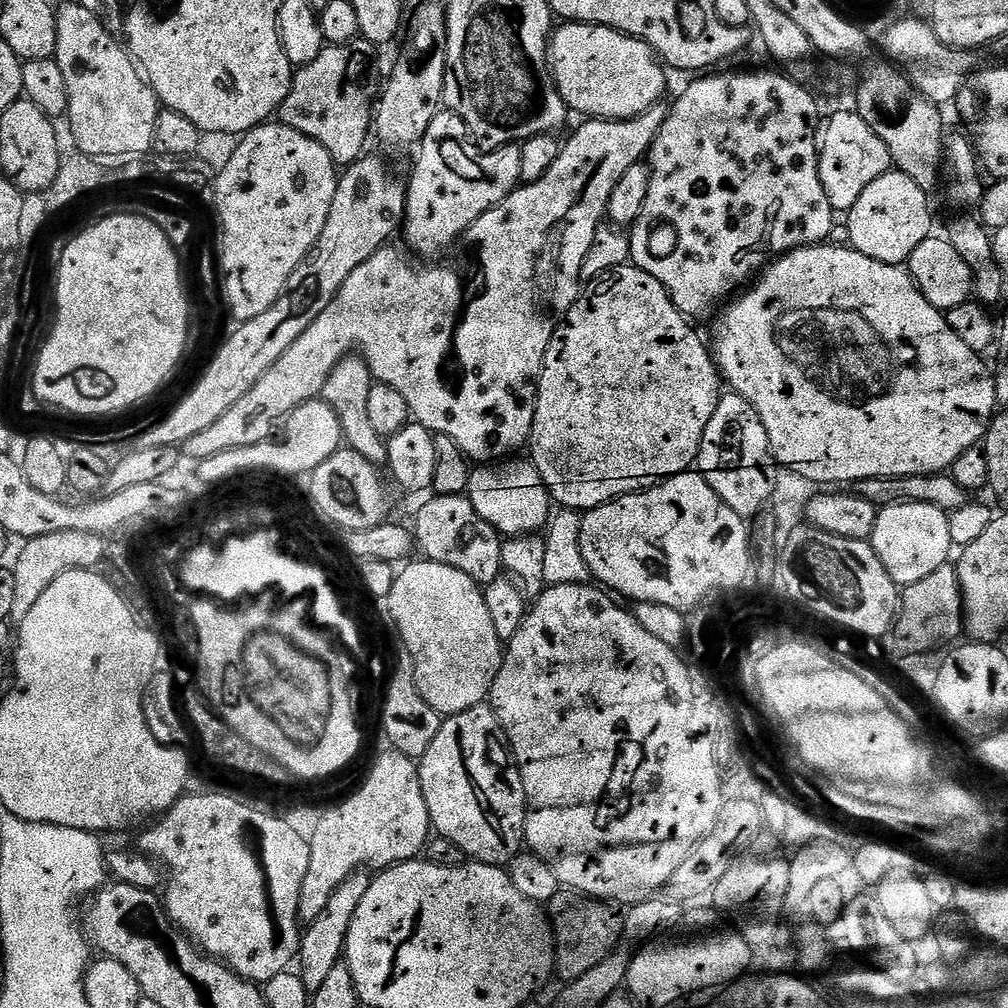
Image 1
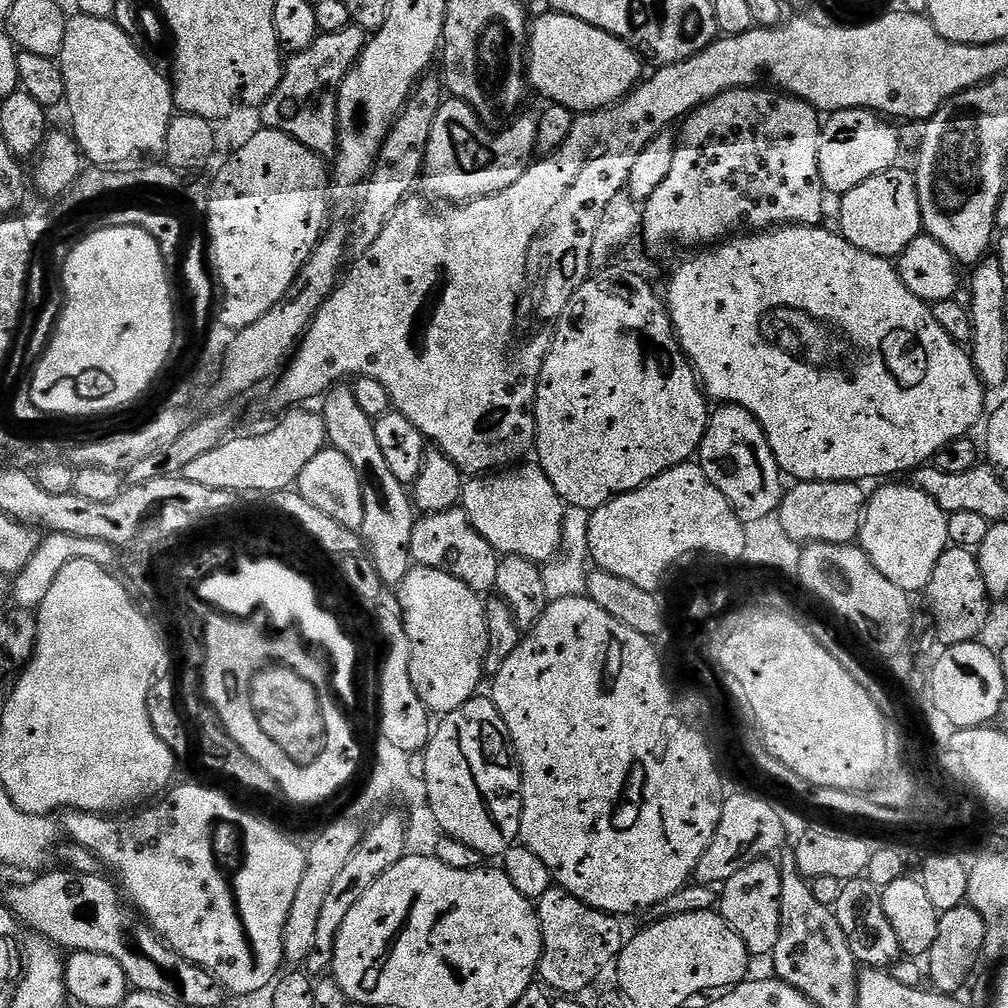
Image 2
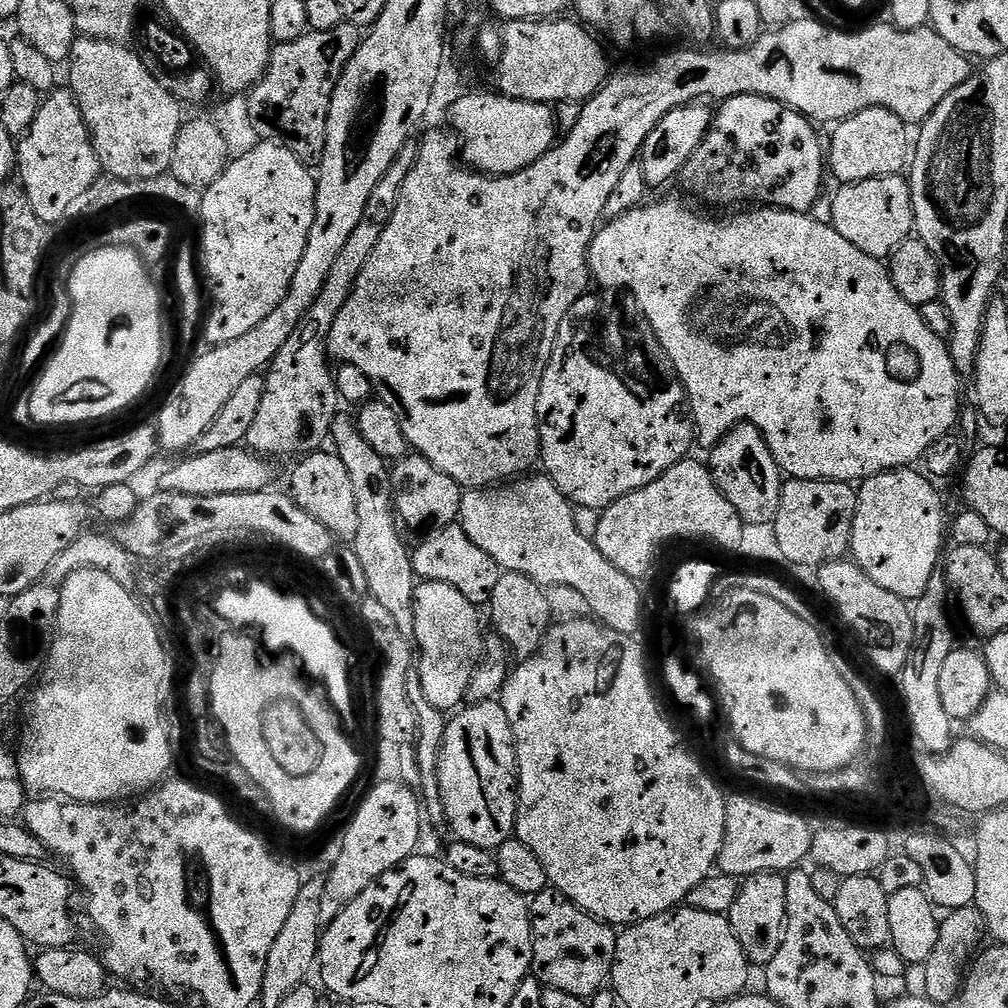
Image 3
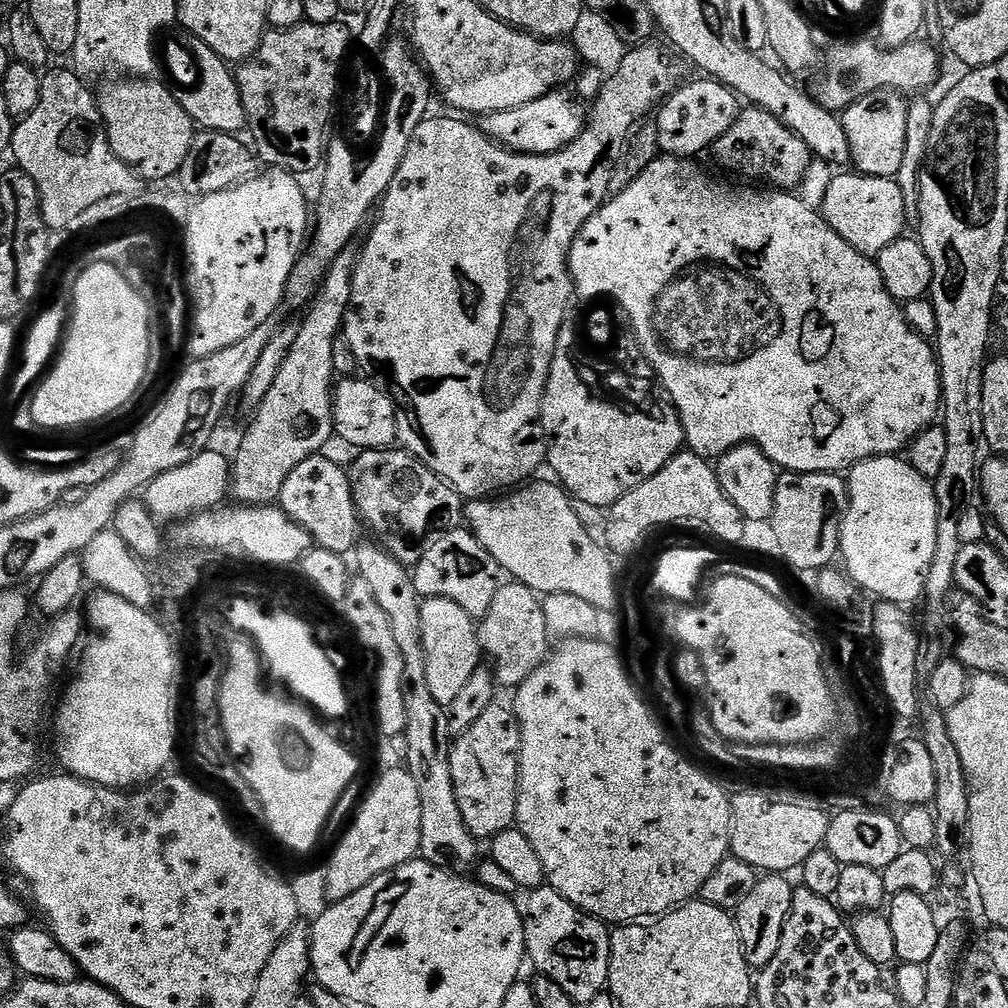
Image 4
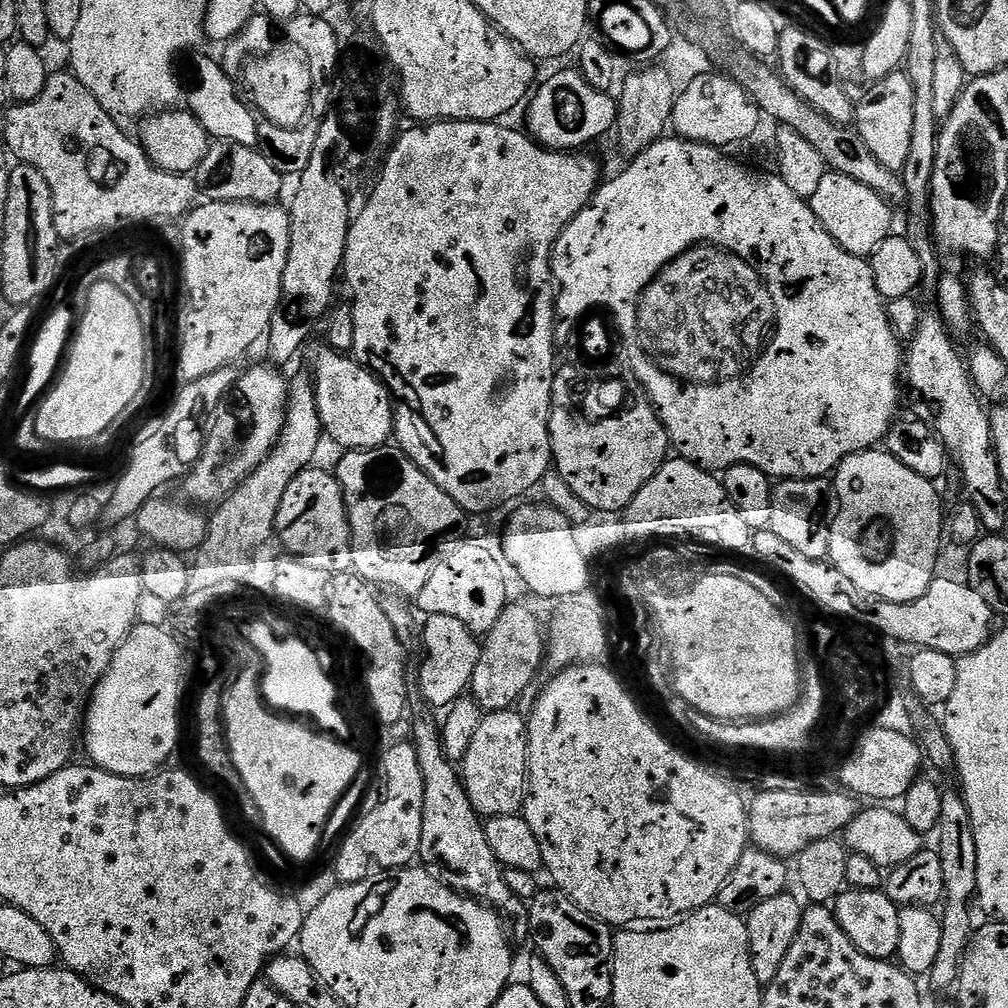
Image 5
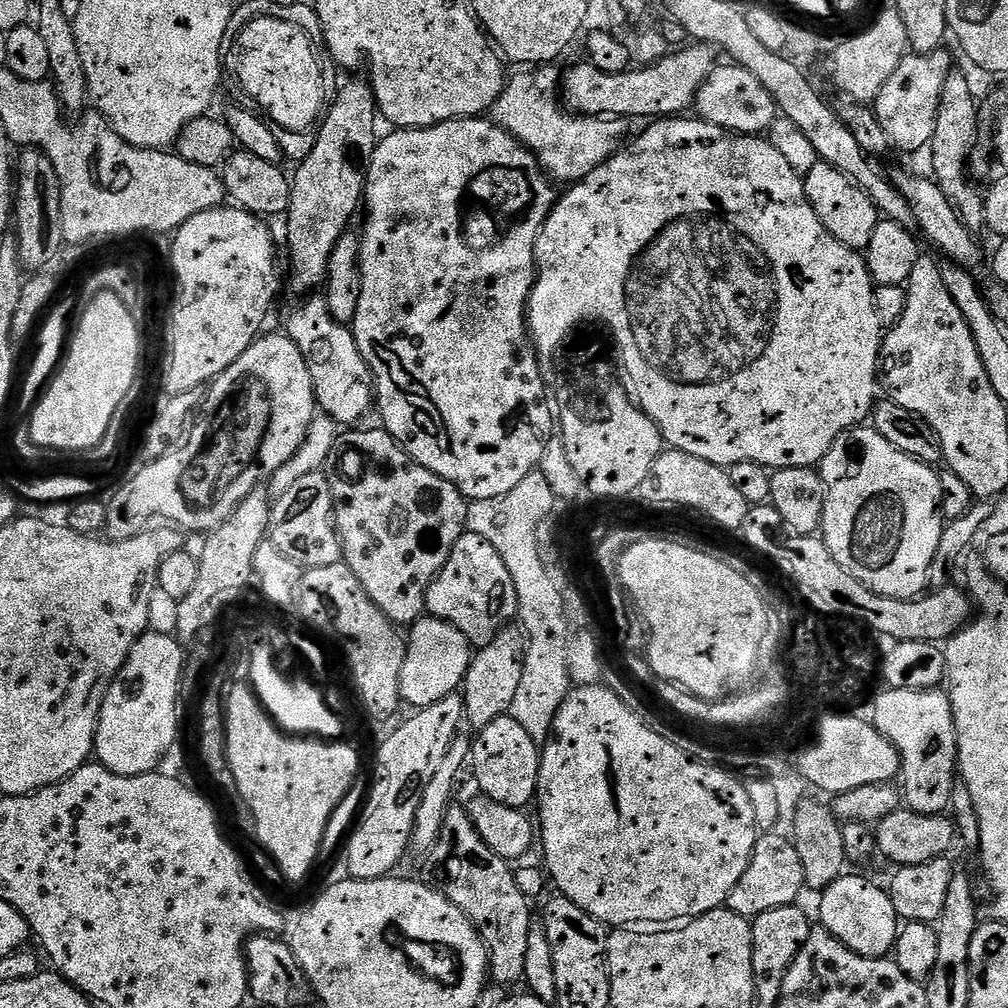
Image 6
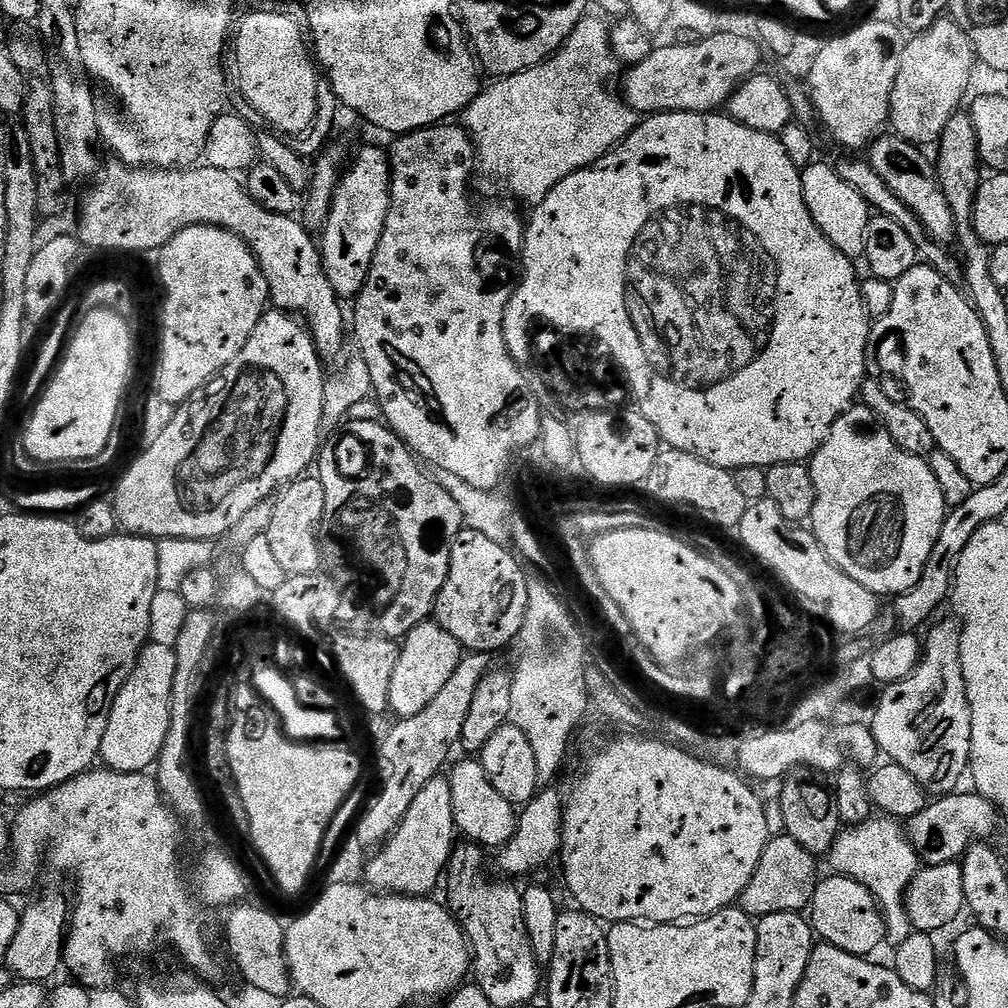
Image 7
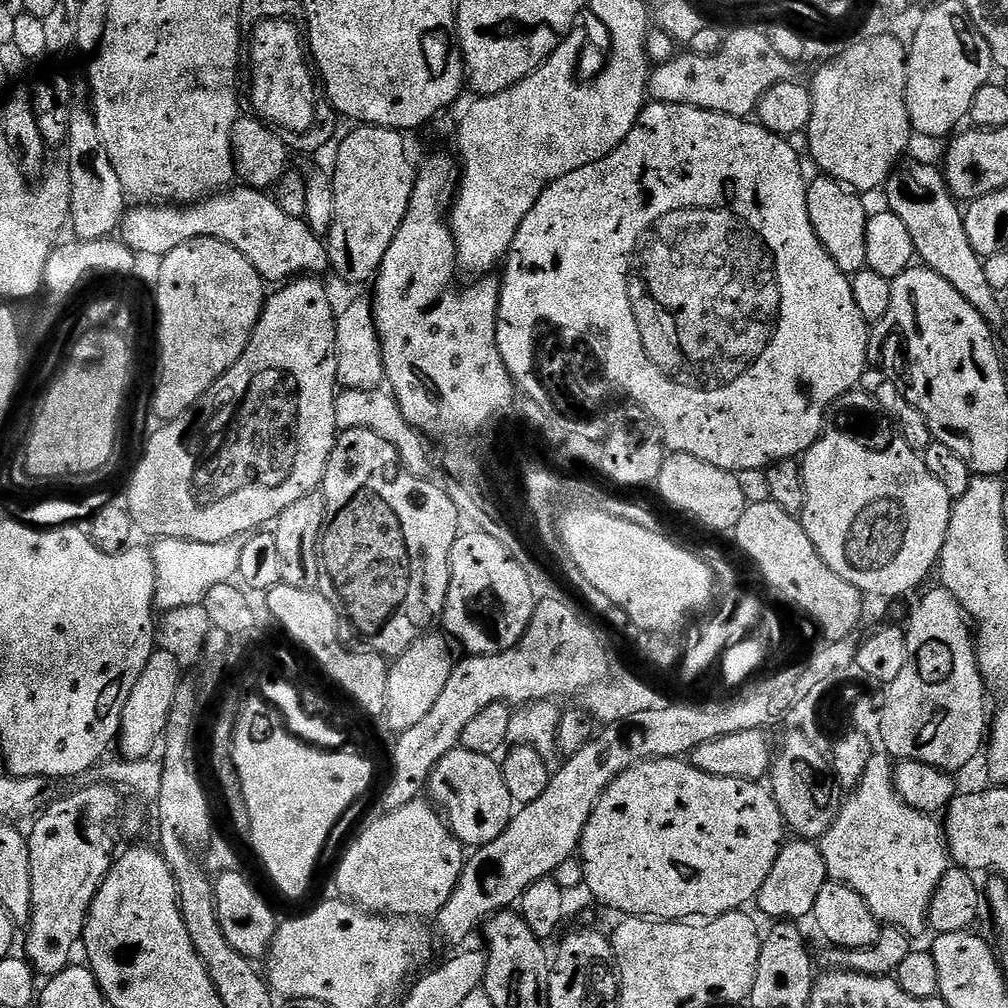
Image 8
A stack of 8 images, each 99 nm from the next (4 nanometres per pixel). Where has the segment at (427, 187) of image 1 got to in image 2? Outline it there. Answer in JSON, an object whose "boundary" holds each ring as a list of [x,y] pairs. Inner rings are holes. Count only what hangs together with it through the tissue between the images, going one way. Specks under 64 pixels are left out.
{"boundary":[[[448,98],[441,103],[438,114],[434,118],[434,130],[430,130],[430,142],[426,146],[423,175],[428,176],[428,188],[437,196],[437,201],[451,202],[453,205],[467,204],[469,200],[477,200],[490,194],[498,194],[506,190],[506,186],[514,186],[524,171],[534,163],[536,151],[536,122],[530,115],[520,116],[509,128],[501,132],[487,132],[485,121],[466,102]]]}

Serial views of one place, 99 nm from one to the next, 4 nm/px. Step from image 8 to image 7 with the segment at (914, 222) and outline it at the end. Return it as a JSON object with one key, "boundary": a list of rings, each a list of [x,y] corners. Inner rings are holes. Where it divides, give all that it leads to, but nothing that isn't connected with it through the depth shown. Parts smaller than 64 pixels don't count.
{"boundary":[[[884,134],[872,141],[866,159],[878,178],[882,178],[889,190],[920,219],[928,236],[936,243],[948,246],[956,239],[956,219],[954,214],[950,214],[950,206],[940,189],[935,163],[920,152],[923,151],[909,140],[902,140],[895,134]]]}

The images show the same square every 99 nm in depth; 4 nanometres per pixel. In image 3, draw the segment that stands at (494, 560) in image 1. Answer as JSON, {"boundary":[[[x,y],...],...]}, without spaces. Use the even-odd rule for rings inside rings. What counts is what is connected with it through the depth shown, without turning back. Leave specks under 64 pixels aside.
{"boundary":[[[459,523],[451,524],[445,528],[429,531],[428,536],[412,552],[412,568],[421,581],[437,580],[443,584],[454,586],[470,603],[477,606],[487,605],[494,594],[494,586],[498,586],[501,567],[482,550],[476,546],[464,533]]]}

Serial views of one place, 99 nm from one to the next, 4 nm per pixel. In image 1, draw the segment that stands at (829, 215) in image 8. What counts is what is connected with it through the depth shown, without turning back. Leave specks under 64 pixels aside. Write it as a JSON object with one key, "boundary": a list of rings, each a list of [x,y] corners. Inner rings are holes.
{"boundary":[[[890,170],[882,174],[882,178],[874,178],[874,182],[862,190],[862,198],[858,198],[858,202],[854,202],[846,214],[847,243],[857,252],[866,254],[866,258],[887,264],[907,265],[910,254],[914,254],[914,250],[918,250],[924,239],[934,232],[928,196],[929,193],[918,186],[914,178],[906,178],[906,174],[901,172]]]}

